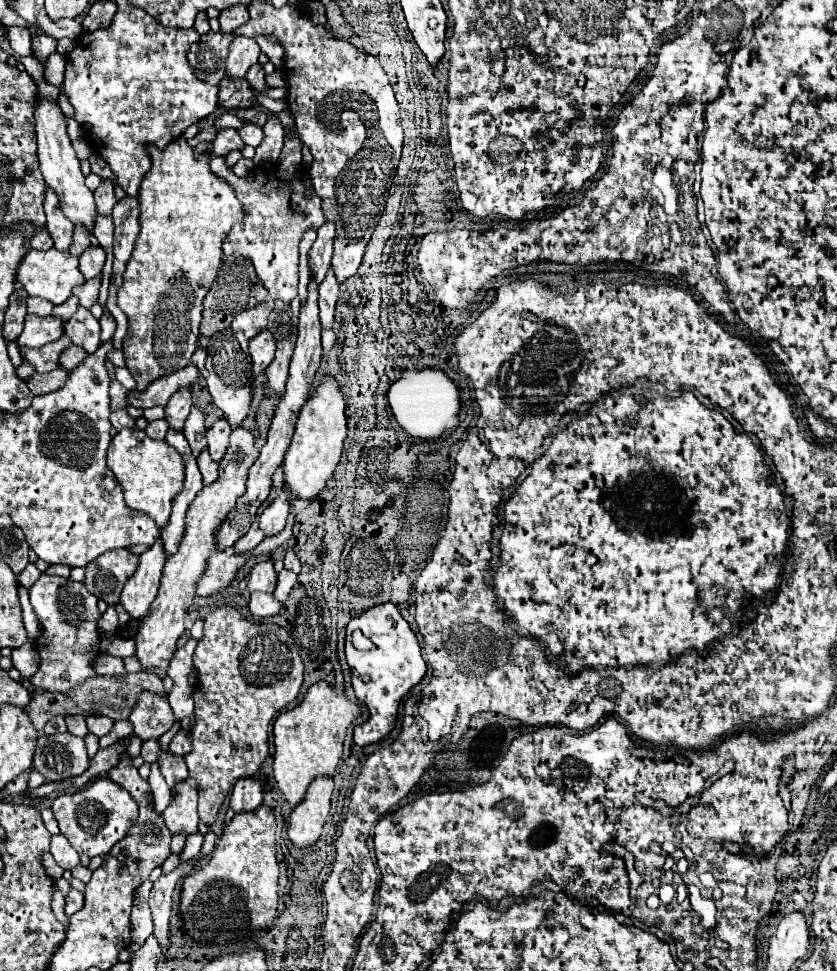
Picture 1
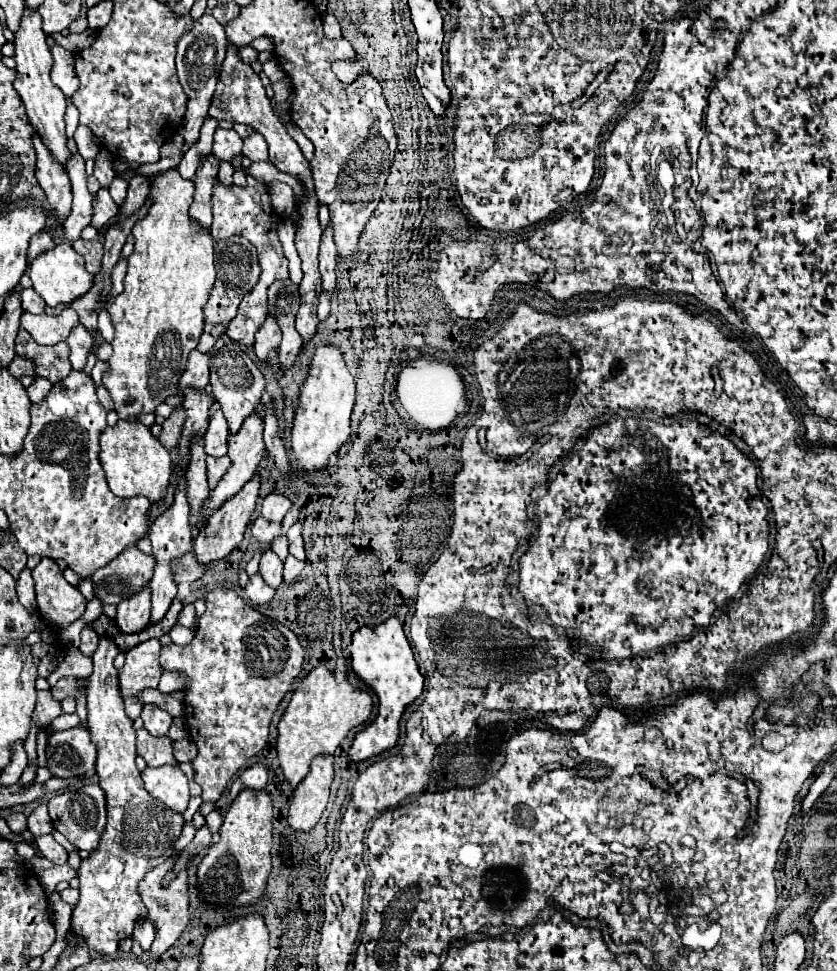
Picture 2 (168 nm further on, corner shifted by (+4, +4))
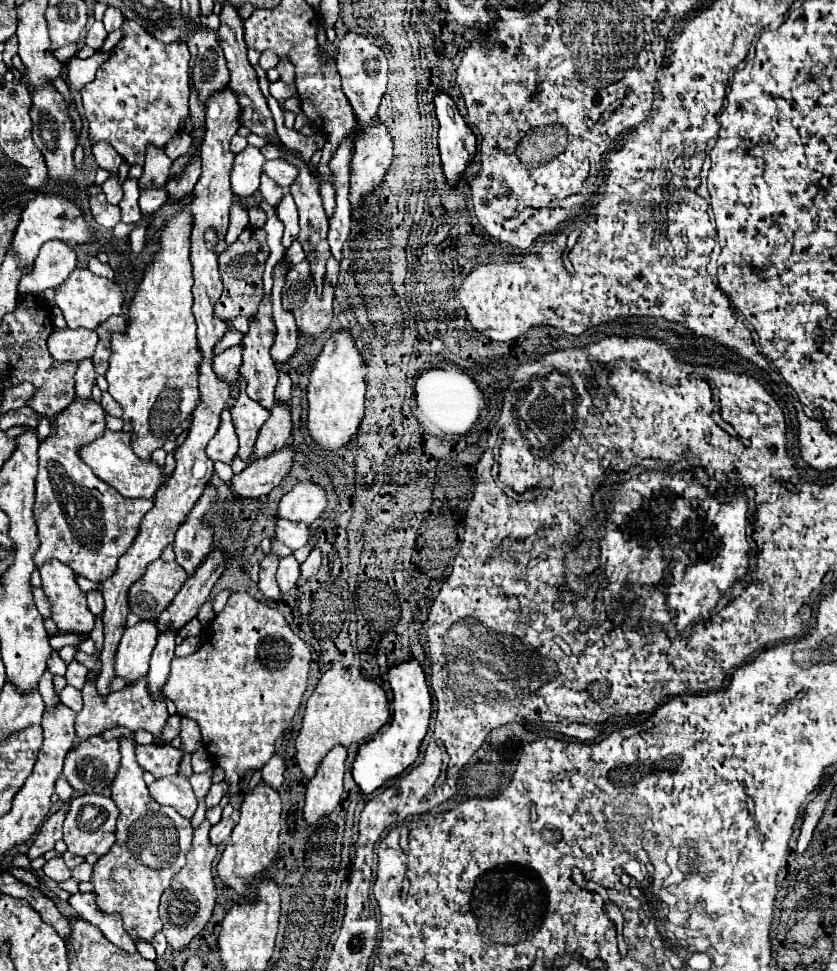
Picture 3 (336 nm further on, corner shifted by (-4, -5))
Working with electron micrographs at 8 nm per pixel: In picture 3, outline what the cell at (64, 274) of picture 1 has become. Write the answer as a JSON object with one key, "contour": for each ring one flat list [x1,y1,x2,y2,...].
{"contour":[[74,269,72,275,58,287,56,305,62,309,70,329,80,329,80,327,96,329,100,323,108,321,112,315,124,315,122,313,124,291,120,289,116,281,98,277,88,269]]}

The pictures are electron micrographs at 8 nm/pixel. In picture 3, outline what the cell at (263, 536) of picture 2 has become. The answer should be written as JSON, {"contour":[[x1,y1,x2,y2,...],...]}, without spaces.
{"contour":[[280,519,276,527,276,539,280,539,290,549,300,549,308,543,310,537,310,523,294,523]]}

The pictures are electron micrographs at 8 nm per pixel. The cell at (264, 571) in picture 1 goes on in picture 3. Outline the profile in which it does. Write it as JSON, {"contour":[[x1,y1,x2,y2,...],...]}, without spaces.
{"contour":[[288,555,280,561,280,567,278,567,278,573,276,573,276,579,278,579,278,585,280,585,280,591,290,591,298,579,300,579,300,563,296,561,294,555]]}

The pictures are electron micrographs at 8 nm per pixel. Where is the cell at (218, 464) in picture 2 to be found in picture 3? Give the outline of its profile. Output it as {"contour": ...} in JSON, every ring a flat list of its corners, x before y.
{"contour":[[284,447,278,453,270,453,270,457,262,457,262,461,252,461,240,475,232,477,234,489,246,499,268,495,290,473,294,453,292,447]]}

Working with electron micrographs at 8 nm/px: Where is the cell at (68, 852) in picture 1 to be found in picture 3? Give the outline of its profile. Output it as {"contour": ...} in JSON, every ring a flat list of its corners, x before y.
{"contour":[[50,859,42,869,44,869,44,875,46,875,46,877,50,877,50,879,54,879,54,881,58,881,58,883,72,877,72,875,70,875,70,869,68,869,66,863,64,863,64,859]]}

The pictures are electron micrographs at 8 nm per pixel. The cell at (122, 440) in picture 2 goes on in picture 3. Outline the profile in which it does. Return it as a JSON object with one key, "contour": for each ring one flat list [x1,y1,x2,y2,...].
{"contour":[[104,429,102,437,80,447,80,459,96,473,96,477,100,477,104,483,114,487,122,497,128,499,136,499,136,497,154,499,158,487,164,483,162,469,154,461,142,461,134,455,130,447,130,433,124,431,114,433,110,429]]}

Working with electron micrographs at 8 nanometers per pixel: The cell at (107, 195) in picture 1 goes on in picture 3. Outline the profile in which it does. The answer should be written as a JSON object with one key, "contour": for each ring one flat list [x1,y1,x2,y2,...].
{"contour":[[100,141,100,143,94,143,92,145,92,153,94,153,94,159,96,163,102,167,102,169,108,169,110,173,118,173,118,167,122,163,122,157,116,153,116,149,106,143,106,141]]}

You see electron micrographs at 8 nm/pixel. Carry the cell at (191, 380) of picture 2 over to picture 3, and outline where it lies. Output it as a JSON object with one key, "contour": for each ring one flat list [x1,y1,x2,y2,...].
{"contour":[[242,345,230,347,224,353,220,353,218,357,214,357,214,371,218,373,220,379,224,381,232,381,240,375,240,365,242,365]]}

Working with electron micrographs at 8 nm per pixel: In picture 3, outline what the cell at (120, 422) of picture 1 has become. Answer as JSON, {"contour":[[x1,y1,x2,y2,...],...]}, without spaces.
{"contour":[[108,391,102,393,102,409,108,413,108,415,116,415,116,417,122,417,122,407,112,399,112,395]]}

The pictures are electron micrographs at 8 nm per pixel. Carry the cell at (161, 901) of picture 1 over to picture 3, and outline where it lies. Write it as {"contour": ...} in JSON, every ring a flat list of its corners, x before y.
{"contour":[[222,819,220,823,216,823,216,825,210,829,210,841,212,841,214,845,220,845,220,843,228,841,232,829,234,829,234,821,232,821,232,819]]}

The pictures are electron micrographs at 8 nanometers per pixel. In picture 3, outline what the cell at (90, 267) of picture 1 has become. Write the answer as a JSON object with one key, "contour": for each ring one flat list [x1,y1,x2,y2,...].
{"contour":[[92,257,92,261,90,261,90,267,88,267,88,269,92,269,96,275,102,275,102,277,114,279,114,271,110,269,110,265,108,265,108,263,100,263,96,257]]}

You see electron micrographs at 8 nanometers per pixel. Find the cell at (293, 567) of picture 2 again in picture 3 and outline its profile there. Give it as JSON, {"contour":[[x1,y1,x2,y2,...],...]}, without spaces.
{"contour":[[314,547,314,549,312,549,312,553,310,553,310,557,302,563,302,577,304,577,304,579,314,577,314,575,318,573,320,561,322,561,322,551,320,551,318,547]]}

